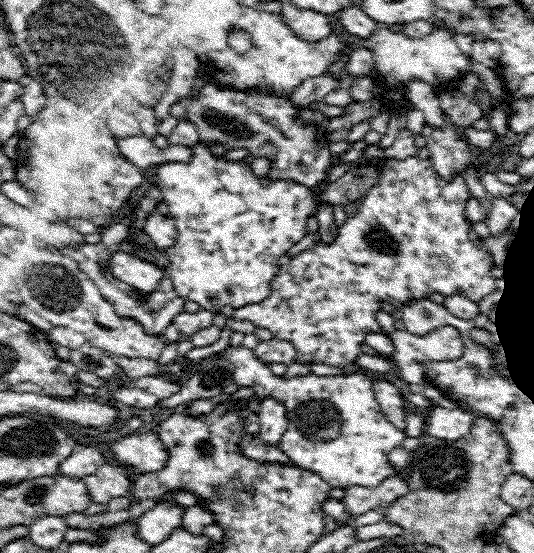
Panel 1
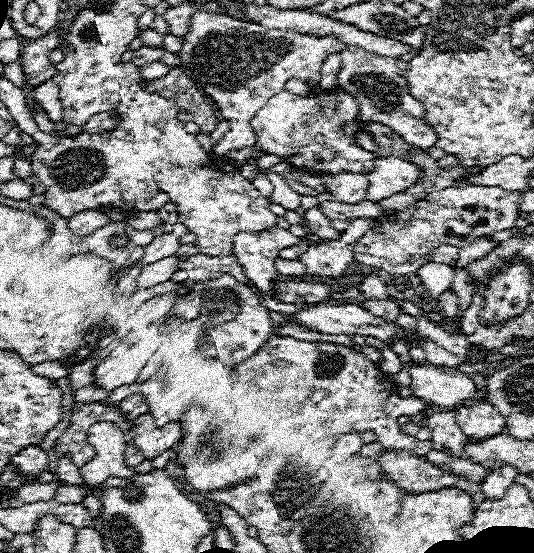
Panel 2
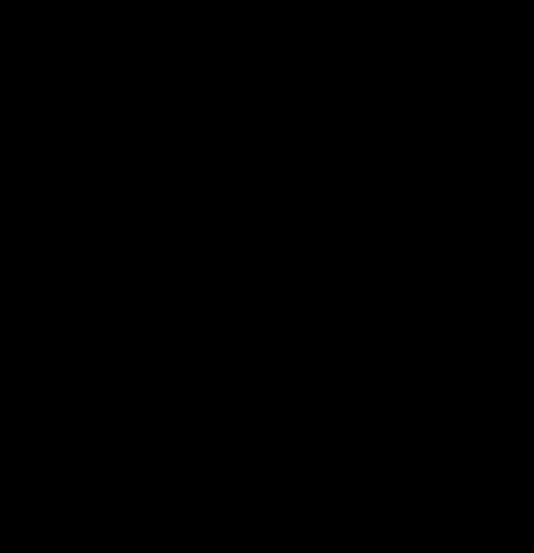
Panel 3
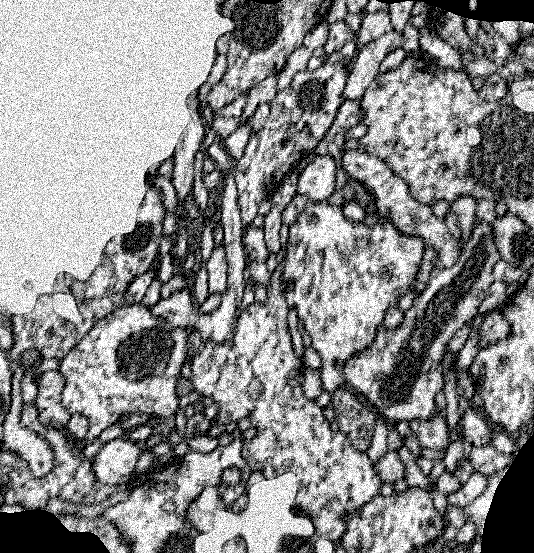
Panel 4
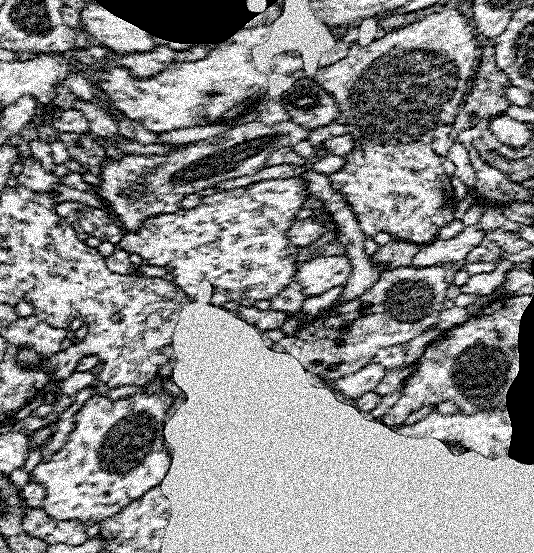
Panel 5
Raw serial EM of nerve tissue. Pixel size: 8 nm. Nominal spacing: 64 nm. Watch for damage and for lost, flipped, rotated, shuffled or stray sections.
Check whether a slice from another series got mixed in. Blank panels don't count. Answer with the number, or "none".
none

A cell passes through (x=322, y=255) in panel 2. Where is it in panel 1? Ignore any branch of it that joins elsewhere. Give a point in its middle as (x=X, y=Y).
(x=332, y=425)

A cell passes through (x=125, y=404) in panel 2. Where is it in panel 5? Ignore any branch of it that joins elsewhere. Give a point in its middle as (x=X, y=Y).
(x=34, y=495)

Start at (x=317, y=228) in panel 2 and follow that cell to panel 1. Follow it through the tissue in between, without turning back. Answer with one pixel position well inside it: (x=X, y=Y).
(x=205, y=337)

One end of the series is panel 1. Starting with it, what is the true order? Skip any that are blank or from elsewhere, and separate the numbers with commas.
1, 5, 4, 2

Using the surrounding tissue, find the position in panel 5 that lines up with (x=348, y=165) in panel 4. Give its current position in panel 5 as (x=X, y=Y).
(x=343, y=246)

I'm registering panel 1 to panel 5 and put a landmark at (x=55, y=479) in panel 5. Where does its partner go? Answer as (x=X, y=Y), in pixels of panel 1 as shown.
(x=385, y=447)

